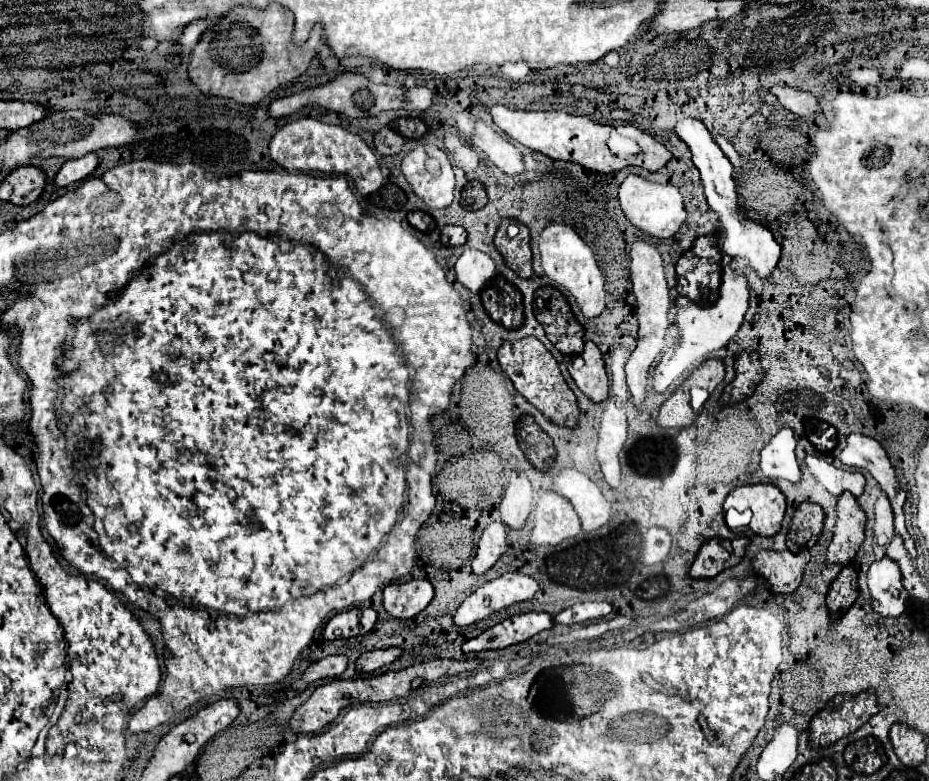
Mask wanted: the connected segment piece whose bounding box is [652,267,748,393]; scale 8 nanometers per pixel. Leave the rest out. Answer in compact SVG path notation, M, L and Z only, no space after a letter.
M726 267L724 277L722 277L722 285L720 285L720 297L714 305L704 307L698 303L688 303L688 307L678 311L676 323L680 329L680 339L676 345L672 345L670 349L664 351L660 363L656 365L652 391L666 393L674 381L682 379L688 371L694 371L702 361L708 359L708 355L712 351L726 347L728 341L738 333L738 329L744 321L746 309L748 309L748 283L742 275L738 275L736 271Z

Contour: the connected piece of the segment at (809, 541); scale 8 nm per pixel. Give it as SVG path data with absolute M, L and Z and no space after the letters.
M802 503L798 505L798 513L792 515L790 521L790 531L788 531L788 549L790 551L800 551L800 549L810 549L814 541L818 541L818 535L822 533L822 523L824 523L824 511L816 503Z

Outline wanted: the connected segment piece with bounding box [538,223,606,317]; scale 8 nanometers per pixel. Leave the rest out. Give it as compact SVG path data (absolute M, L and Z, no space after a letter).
M558 223L548 225L540 233L538 245L540 245L544 273L550 279L554 279L556 283L560 283L562 287L566 287L576 297L576 301L586 317L598 317L606 307L606 289L604 289L606 281L604 281L602 271L598 269L596 259L592 257L592 249L580 239L580 235L572 227L558 225Z

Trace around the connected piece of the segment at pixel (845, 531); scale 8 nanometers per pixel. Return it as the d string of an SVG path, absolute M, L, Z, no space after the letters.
M844 493L838 499L836 513L838 513L838 521L836 521L828 551L826 551L826 563L846 565L854 559L854 555L858 553L858 547L864 541L866 515L850 493Z

